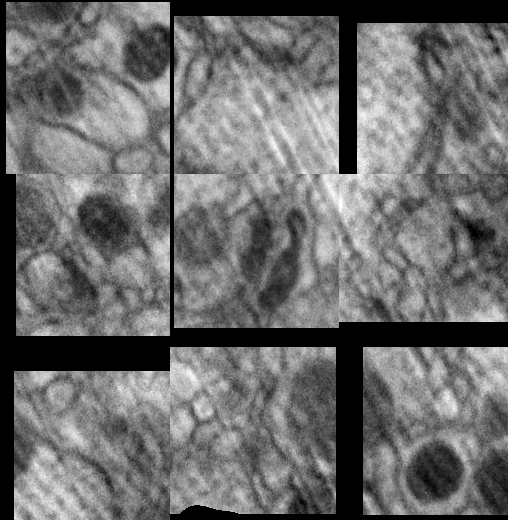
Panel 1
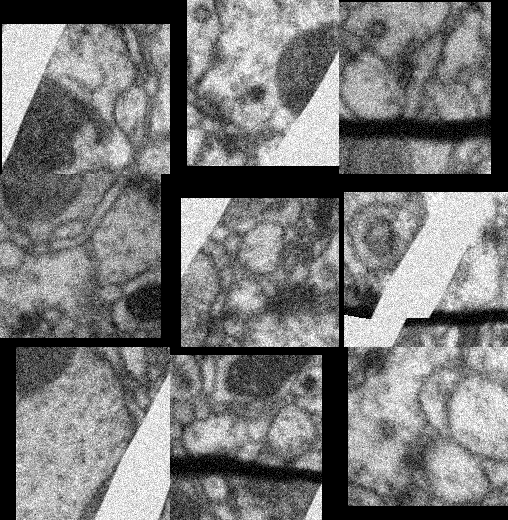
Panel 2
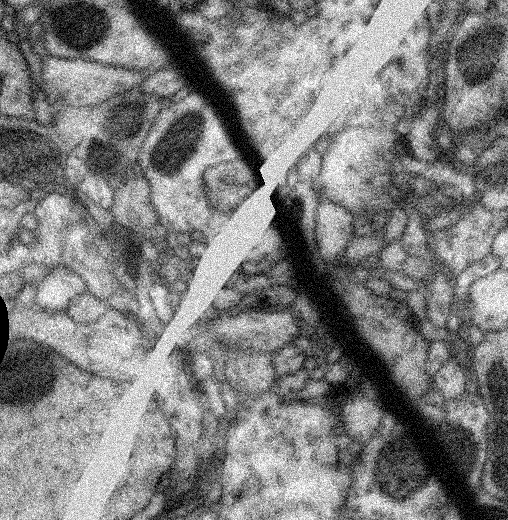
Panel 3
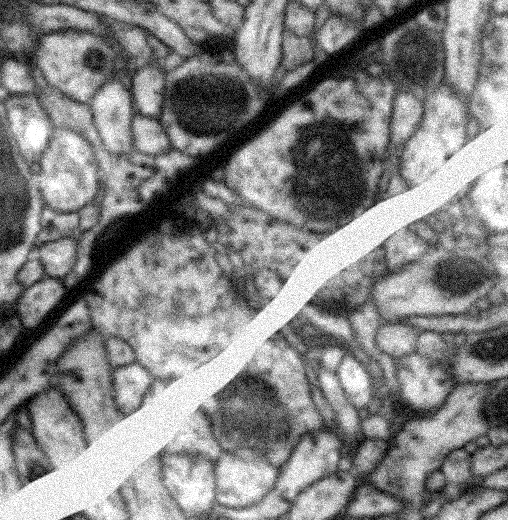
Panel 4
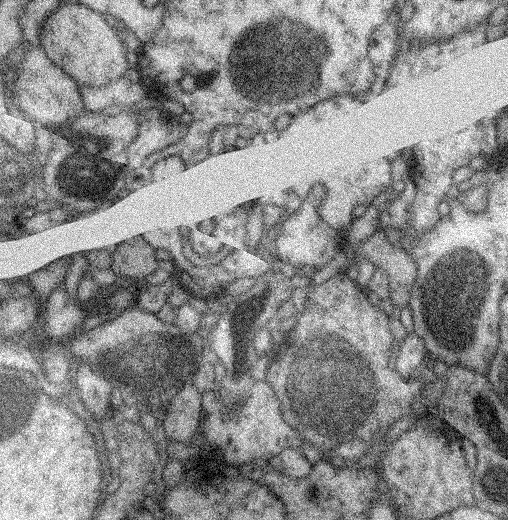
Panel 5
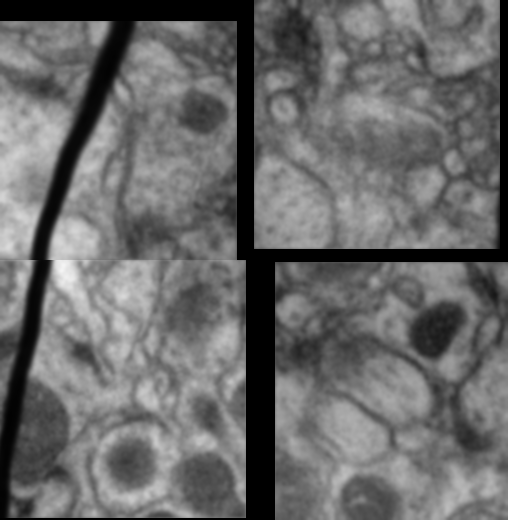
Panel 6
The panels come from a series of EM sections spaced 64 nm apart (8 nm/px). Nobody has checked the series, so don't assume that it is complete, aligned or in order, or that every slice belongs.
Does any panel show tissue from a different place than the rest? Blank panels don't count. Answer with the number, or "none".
4

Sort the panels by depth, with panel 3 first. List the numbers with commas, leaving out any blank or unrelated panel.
3, 1, 6, 5, 2

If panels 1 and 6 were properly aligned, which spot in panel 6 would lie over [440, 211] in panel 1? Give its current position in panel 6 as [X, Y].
[151, 260]

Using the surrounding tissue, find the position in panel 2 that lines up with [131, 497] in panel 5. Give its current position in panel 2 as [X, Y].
[193, 317]

